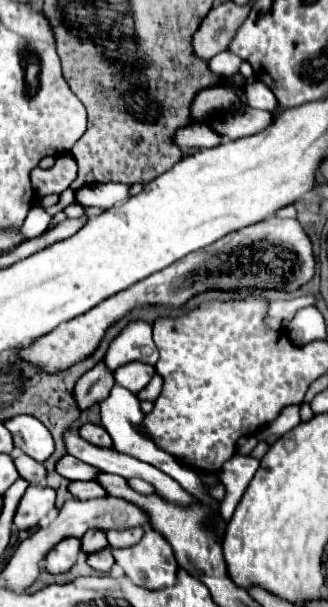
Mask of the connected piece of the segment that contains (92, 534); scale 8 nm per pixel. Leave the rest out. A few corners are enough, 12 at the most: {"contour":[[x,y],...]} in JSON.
{"contour":[[89,529],[81,537],[81,551],[85,555],[105,549],[109,543],[105,533]]}

